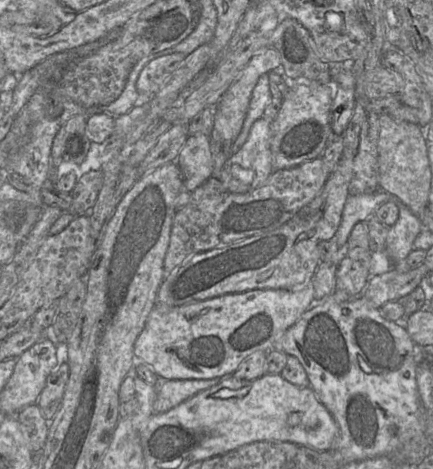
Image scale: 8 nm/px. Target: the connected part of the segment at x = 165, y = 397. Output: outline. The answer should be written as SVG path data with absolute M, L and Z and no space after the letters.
M221 378L161 380L157 387L154 411L166 412L220 381Z

